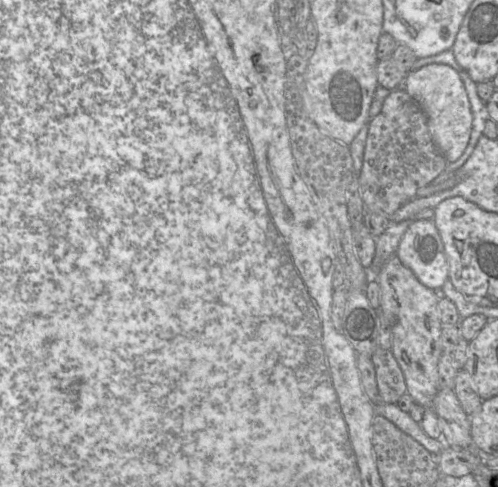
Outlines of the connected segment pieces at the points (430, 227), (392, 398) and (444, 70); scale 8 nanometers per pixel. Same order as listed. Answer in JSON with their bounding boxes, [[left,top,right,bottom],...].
[[396,220,448,291],[371,347,406,404],[404,63,472,163]]

